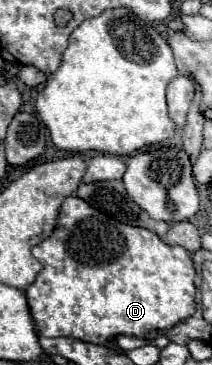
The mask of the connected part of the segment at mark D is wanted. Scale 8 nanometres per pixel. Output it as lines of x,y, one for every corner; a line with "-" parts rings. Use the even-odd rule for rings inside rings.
68,196
62,202
52,236
36,244
32,254
44,264
44,270
36,276
34,284
26,288
26,298
42,336
72,336
92,344
108,344
110,338
122,334
148,338
152,334
166,332
196,310
196,268
188,250
162,242
146,228
122,224
112,218
100,222
98,210
78,196

